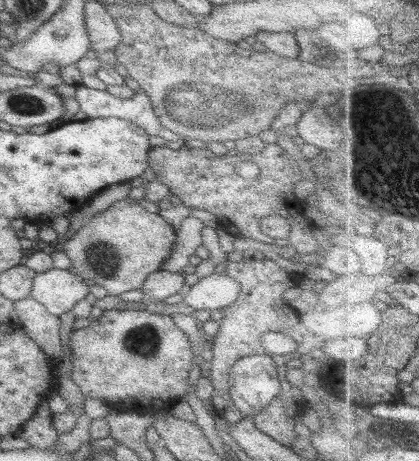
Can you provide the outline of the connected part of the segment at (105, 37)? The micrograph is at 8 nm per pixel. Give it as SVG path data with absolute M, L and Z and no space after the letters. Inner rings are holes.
M84 1L84 29L88 38L89 55L113 51L121 35L111 15L104 9L104 2Z

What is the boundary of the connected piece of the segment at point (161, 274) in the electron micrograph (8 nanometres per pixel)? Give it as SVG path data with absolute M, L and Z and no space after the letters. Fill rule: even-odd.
M158 270L148 274L141 283L140 291L150 300L163 300L185 290L183 276L179 273Z

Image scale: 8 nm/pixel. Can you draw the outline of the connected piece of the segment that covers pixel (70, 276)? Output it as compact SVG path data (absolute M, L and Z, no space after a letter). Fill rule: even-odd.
M55 267L35 273L30 290L31 298L57 317L70 311L87 293L88 281L84 277L72 270Z

